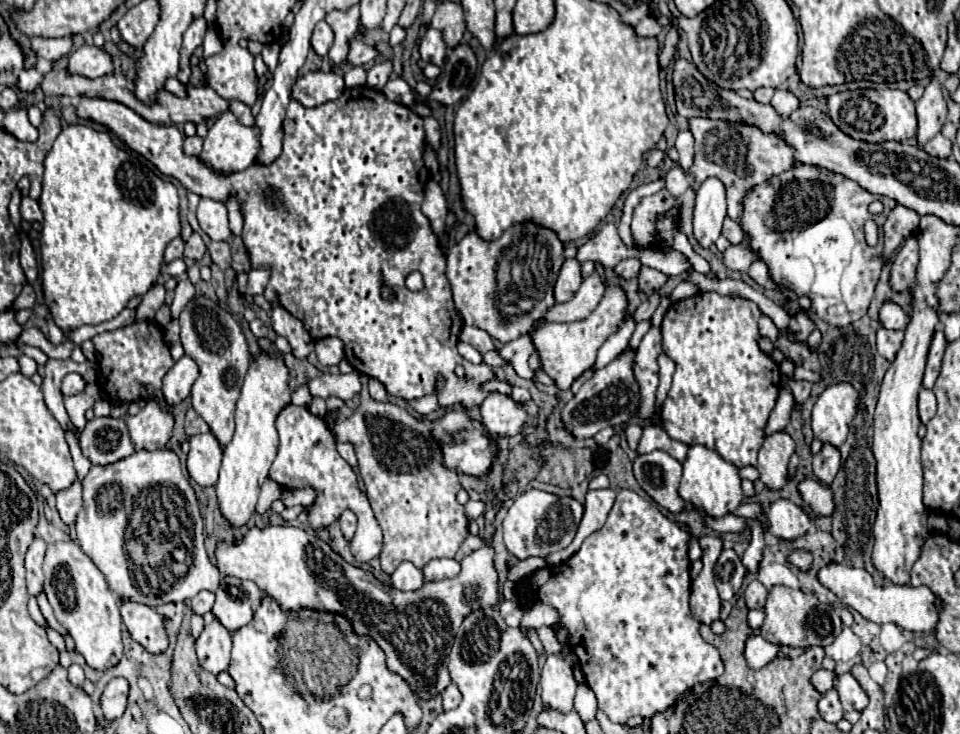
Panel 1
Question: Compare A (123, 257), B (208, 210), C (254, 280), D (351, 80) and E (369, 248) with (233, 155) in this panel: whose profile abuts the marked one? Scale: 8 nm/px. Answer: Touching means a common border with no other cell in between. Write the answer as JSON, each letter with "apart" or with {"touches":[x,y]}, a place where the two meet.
{"A":"apart","B":"apart","C":"apart","D":"apart","E":{"touches":[223,171]}}

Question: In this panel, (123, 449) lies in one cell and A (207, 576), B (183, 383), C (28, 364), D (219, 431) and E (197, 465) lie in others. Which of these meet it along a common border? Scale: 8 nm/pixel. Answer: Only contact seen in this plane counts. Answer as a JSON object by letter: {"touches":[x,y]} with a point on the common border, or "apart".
{"A":{"touches":[114,461]},"B":"apart","C":"apart","D":"apart","E":"apart"}

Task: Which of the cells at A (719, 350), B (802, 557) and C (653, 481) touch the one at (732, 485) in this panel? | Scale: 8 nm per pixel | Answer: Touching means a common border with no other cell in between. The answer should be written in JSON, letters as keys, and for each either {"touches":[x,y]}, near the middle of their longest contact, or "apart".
{"A":{"touches":[717,453]},"B":"apart","C":{"touches":[679,490]}}

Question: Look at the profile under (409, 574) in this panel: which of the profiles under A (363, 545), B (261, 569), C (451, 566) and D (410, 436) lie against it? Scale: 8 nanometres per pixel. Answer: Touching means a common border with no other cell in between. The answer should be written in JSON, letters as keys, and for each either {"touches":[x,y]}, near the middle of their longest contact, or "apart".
{"A":"apart","B":{"touches":[407,590]},"C":{"touches":[423,575]},"D":{"touches":[407,561]}}

